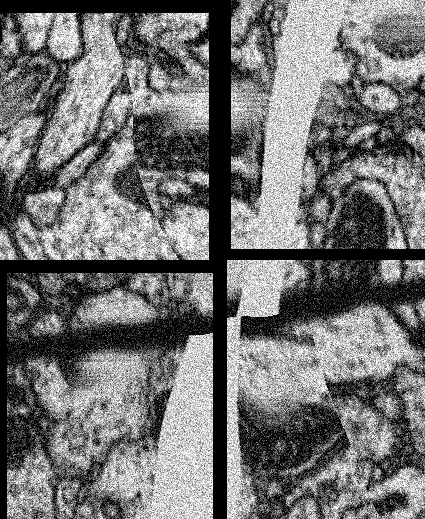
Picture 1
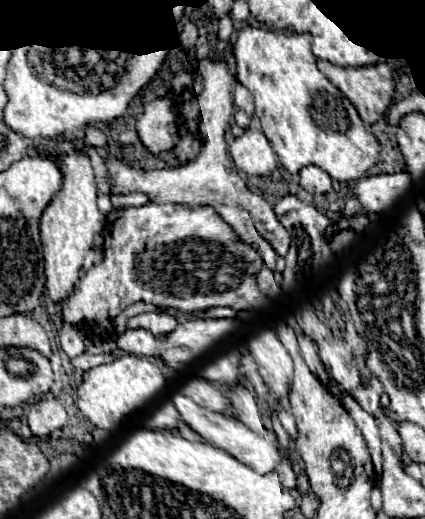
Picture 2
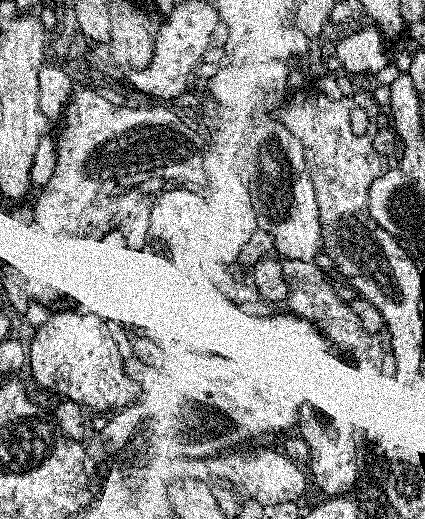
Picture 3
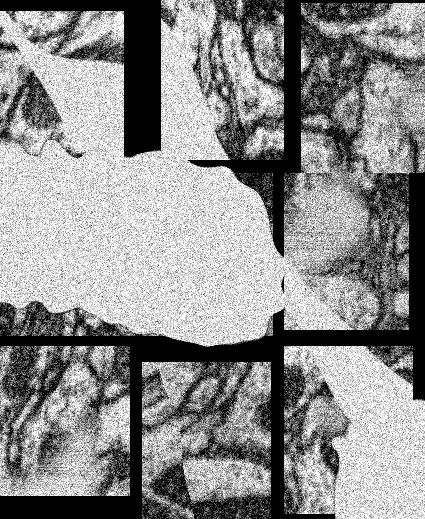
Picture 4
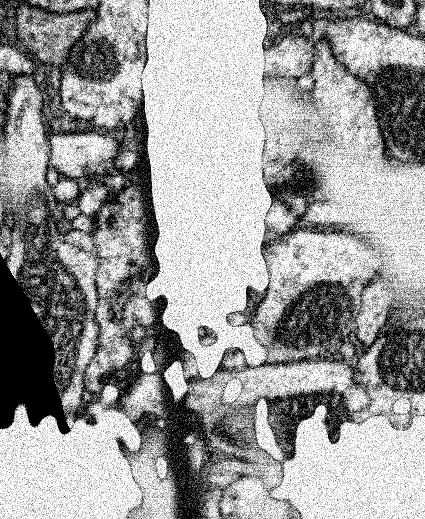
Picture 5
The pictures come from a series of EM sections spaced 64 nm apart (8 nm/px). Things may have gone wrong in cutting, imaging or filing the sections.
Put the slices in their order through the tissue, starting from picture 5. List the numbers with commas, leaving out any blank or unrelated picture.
5, 2, 4, 3, 1

